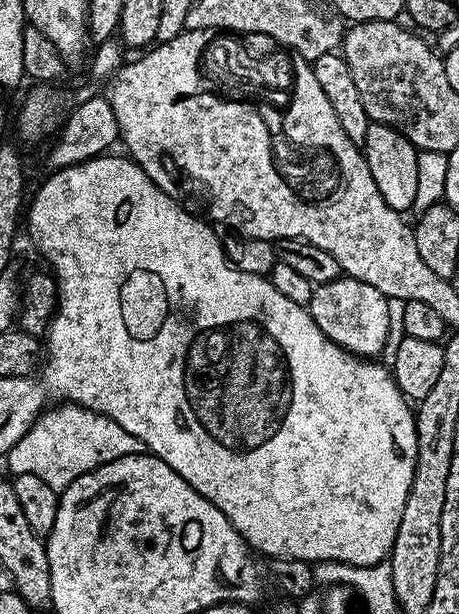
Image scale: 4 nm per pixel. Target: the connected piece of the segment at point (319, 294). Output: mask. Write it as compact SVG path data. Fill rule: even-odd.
M342 276L322 286L314 286L307 309L311 320L315 320L323 336L359 358L376 359L377 353L384 348L385 341L389 338L390 299L383 292L379 292L379 288L363 284L363 280Z

